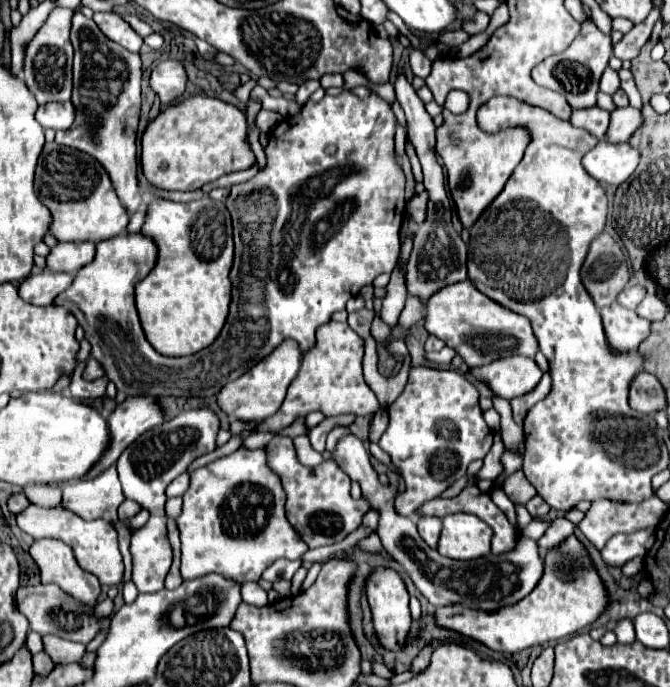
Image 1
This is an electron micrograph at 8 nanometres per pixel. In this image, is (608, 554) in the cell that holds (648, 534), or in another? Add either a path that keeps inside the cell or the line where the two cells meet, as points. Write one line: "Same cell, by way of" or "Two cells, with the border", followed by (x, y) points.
Same cell, by way of (634, 542), (612, 557)

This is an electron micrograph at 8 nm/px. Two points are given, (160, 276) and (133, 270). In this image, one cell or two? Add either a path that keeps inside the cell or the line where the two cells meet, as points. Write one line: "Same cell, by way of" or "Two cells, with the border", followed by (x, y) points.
Two cells, with the border (140, 232), (147, 237), (152, 237), (153, 241), (156, 241), (158, 245), (157, 264), (145, 279), (137, 283), (134, 290), (136, 308), (143, 328)

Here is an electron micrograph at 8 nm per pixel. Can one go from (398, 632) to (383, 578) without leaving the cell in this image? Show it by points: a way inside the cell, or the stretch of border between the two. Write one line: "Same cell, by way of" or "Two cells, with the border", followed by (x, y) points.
Same cell, by way of (400, 631)

